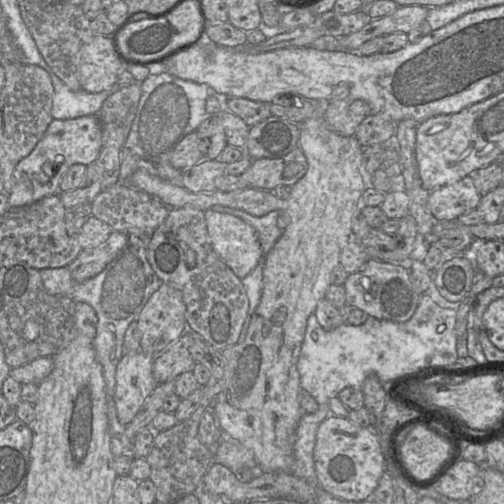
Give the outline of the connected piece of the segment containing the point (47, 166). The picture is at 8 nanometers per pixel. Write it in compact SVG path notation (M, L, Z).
M97 115L74 119L53 119L33 151L23 158L13 172L13 188L8 194L10 208L32 204L44 197L60 195L61 178L73 164L93 163L102 148L101 125Z

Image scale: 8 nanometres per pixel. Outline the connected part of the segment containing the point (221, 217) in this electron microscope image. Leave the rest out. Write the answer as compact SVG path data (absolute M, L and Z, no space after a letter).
M211 209L205 211L205 222L214 251L239 279L246 277L262 257L255 229L236 216Z

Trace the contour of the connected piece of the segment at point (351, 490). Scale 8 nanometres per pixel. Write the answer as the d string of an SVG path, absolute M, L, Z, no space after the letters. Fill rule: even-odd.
M329 415L318 427L313 451L319 487L345 501L359 502L370 497L384 471L377 436L370 428L362 428L347 419Z

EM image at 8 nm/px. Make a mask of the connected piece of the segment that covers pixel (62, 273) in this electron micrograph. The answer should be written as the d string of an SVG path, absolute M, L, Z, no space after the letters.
M130 229L126 231L128 243L126 247L95 277L77 283L71 278L67 267L39 270L43 286L50 295L65 296L74 302L85 302L95 311L98 323L96 335L92 340L96 352L96 358L103 368L106 396L114 396L116 386L116 367L123 357L123 341L125 332L132 321L136 321L139 313L147 303L151 295L162 285L147 259L147 248L155 229Z

